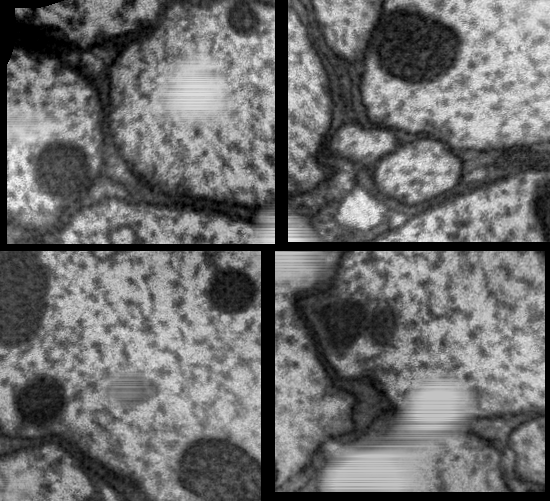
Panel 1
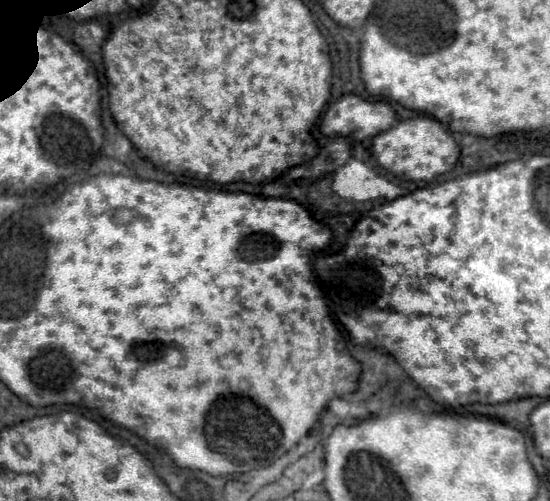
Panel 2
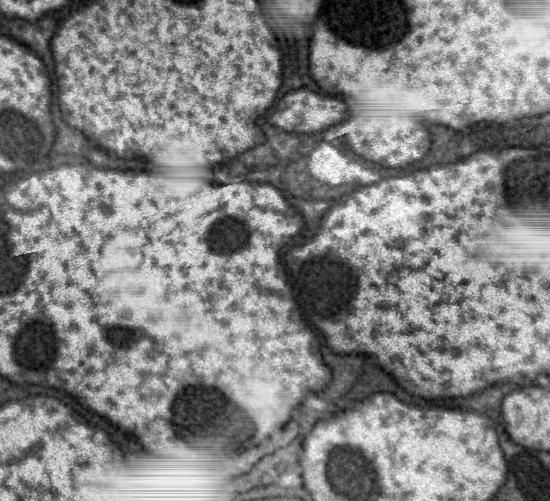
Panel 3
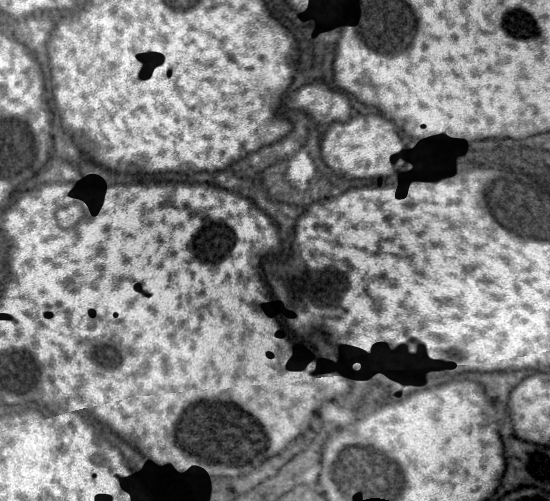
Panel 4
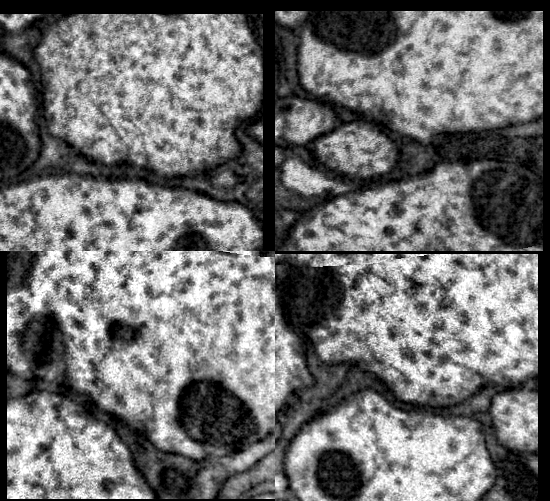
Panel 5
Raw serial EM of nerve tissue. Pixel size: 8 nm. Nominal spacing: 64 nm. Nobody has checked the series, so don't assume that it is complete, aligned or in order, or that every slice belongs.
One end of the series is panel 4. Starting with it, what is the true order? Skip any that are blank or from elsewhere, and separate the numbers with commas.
4, 1, 2, 3, 5

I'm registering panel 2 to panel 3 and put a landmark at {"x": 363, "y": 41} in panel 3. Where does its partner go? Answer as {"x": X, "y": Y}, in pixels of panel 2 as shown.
{"x": 409, "y": 44}

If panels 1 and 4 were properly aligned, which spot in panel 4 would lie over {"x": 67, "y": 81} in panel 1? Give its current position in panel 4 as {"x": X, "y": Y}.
{"x": 5, "y": 50}

